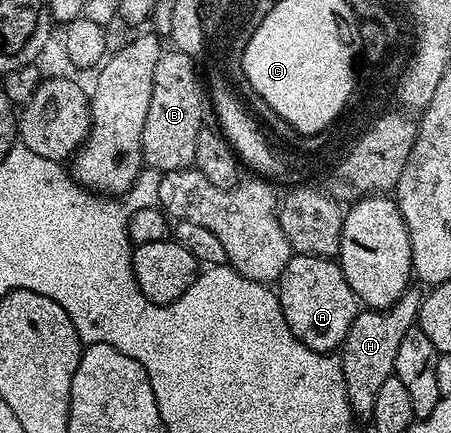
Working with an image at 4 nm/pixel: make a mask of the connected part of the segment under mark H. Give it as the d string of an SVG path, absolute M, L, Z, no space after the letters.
M410 286L389 308L358 311L351 330L347 330L339 359L354 417L372 417L375 398L383 382L387 382L387 378L393 375L395 350L399 350L399 342L403 342L403 334L407 334L407 330L418 323L423 299L423 292L420 290L422 291L420 287Z

